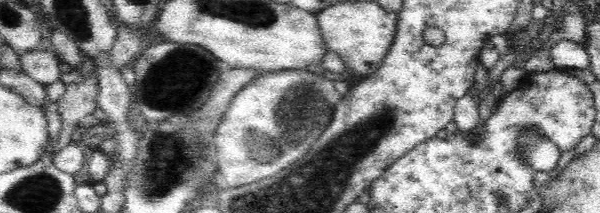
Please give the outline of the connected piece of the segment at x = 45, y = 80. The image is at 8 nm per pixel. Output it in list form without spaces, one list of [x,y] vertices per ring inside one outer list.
[[[51,48],[31,50],[19,56],[23,72],[39,84],[53,84],[61,80],[59,57]]]

